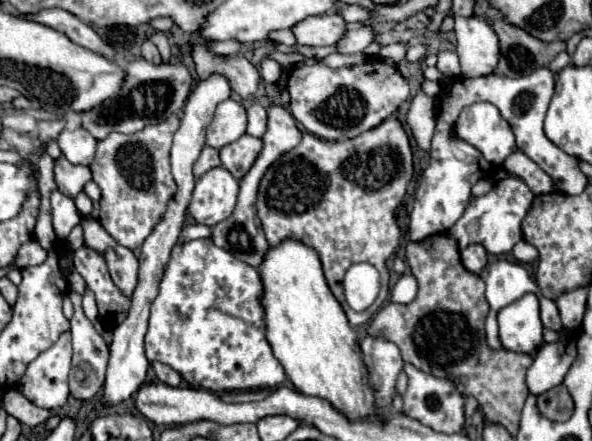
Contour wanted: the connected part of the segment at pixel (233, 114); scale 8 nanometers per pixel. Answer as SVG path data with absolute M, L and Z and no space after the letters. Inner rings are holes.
M224 100L214 112L214 120L206 130L206 146L220 150L226 144L232 144L246 132L246 110L240 102Z

